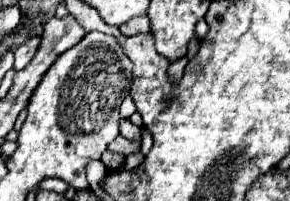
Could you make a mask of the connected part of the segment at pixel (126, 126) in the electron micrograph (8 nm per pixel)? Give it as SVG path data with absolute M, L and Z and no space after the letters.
M121 119L119 126L120 135L132 142L142 142L142 128L130 122L129 119Z

